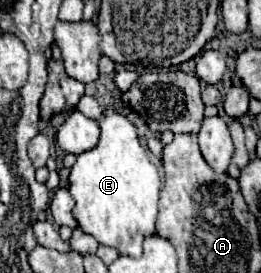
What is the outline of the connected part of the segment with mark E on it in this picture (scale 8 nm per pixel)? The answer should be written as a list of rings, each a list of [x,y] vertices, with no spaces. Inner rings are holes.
[[[104,111],[98,119],[102,129],[94,149],[78,155],[70,169],[70,195],[76,201],[74,219],[78,229],[92,235],[100,245],[114,247],[120,255],[142,255],[142,241],[156,233],[158,193],[162,187],[156,165],[140,147],[134,125],[118,111]]]

